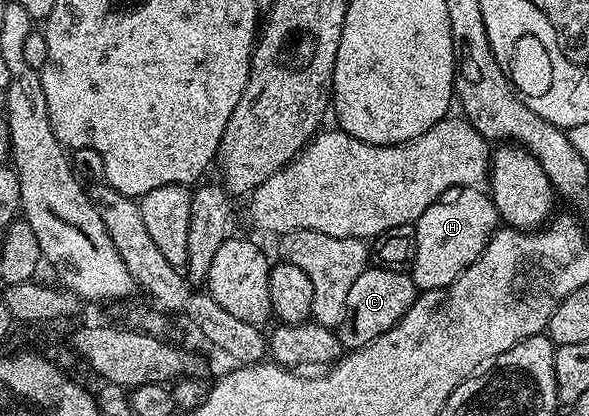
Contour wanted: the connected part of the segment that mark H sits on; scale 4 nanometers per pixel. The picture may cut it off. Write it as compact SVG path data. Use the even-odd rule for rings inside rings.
M463 187L448 201L432 203L417 218L415 226L417 248L411 274L418 292L423 292L454 283L477 260L479 253L483 253L499 220L493 200L486 192L484 195L477 187Z

